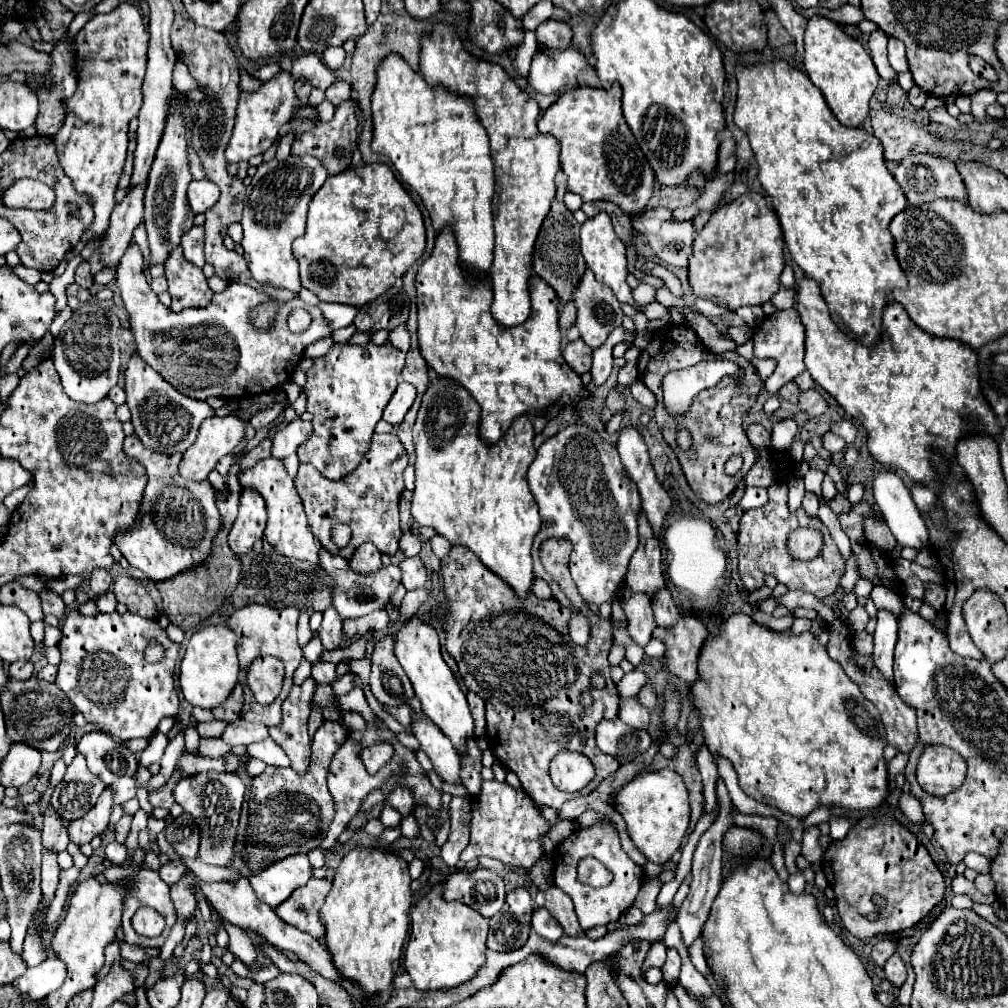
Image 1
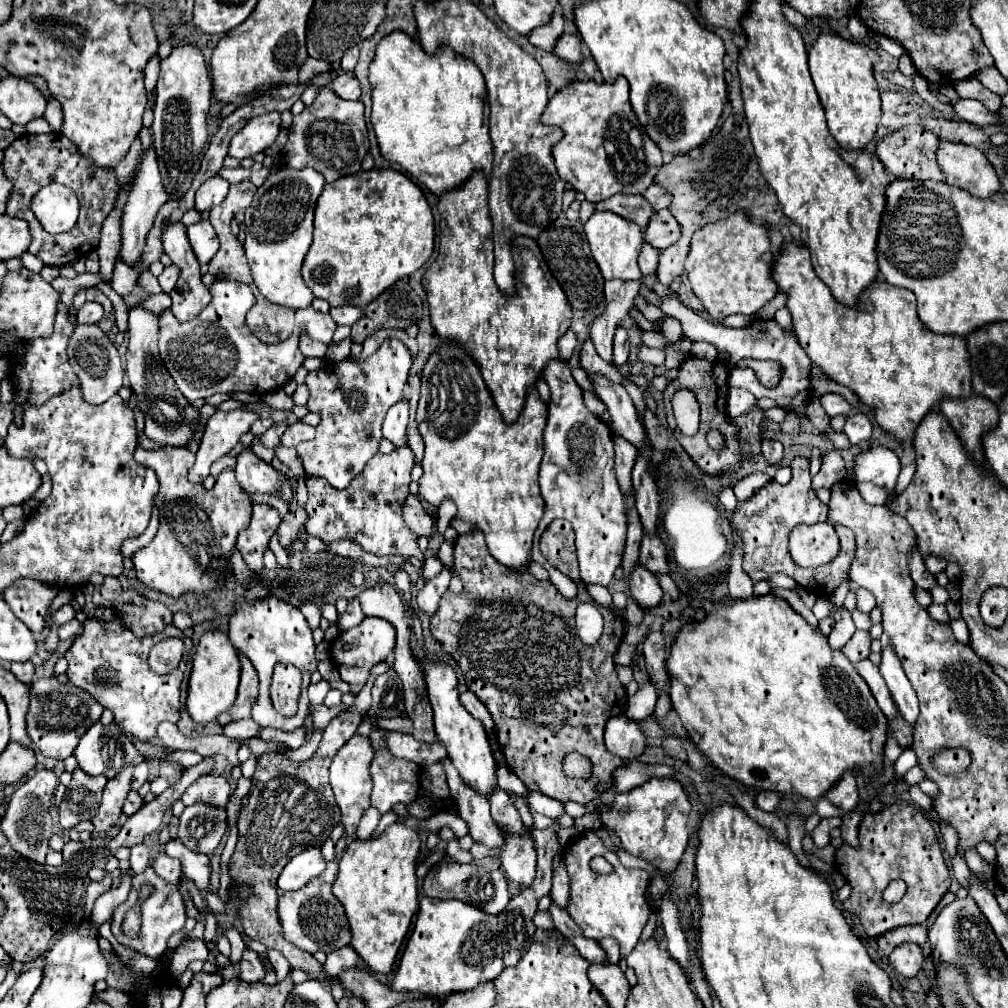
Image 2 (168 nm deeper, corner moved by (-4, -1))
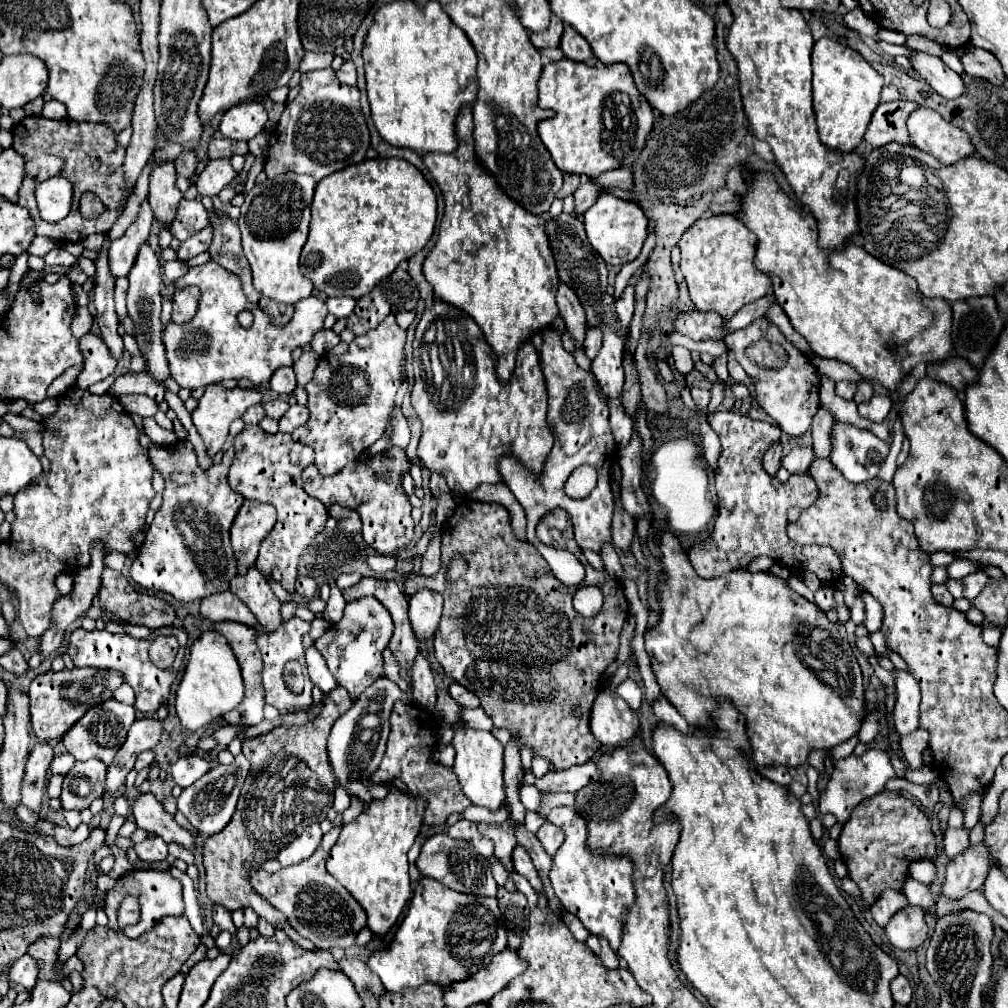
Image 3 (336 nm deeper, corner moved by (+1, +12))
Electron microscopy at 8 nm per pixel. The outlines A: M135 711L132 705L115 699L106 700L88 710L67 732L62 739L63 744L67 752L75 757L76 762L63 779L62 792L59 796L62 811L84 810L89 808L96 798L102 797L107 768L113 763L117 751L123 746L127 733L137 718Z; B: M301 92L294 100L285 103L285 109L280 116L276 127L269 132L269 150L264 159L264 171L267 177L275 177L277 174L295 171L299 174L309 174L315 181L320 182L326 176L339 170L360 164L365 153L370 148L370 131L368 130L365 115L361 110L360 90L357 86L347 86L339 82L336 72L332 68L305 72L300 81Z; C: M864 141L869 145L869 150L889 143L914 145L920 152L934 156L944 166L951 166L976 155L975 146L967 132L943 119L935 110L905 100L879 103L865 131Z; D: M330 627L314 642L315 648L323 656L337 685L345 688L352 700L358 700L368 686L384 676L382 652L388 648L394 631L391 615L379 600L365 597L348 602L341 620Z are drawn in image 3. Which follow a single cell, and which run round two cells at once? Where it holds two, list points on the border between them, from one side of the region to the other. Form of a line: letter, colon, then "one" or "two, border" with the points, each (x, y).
A: two, border (76, 761), (94, 757), (100, 759), (108, 766)
B: one
C: two, border (919, 108), (906, 119), (906, 127), (912, 144)
D: one

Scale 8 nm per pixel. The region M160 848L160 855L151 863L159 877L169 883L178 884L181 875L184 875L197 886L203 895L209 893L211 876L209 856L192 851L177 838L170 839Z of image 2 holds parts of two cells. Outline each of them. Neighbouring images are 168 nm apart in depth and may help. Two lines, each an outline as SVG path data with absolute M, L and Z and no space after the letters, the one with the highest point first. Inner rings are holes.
M170 839L166 845L161 846L161 851L166 855L180 861L182 874L190 879L203 895L209 893L211 866L209 856L196 853L182 844L180 839Z
M162 851L151 863L151 866L159 877L169 881L169 883L178 884L181 875L183 875L180 861Z

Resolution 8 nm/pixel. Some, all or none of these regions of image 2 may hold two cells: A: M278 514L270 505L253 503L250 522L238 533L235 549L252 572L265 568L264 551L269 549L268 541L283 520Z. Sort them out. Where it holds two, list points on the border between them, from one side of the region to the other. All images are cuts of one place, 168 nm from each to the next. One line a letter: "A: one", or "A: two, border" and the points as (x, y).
A: one

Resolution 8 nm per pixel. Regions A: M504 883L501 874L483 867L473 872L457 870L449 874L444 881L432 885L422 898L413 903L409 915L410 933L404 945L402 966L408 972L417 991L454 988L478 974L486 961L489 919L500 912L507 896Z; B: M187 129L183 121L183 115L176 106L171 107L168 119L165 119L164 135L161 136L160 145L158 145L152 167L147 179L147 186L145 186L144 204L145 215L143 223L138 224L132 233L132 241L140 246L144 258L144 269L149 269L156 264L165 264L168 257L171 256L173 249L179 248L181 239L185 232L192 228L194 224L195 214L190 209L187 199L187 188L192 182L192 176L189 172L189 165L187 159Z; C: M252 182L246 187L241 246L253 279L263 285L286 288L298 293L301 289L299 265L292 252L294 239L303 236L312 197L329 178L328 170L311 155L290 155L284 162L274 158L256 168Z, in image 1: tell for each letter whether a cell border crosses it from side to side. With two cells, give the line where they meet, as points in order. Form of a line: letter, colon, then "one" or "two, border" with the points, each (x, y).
A: two, border (444, 880), (442, 895), (446, 900), (461, 901), (488, 919)
B: two, border (143, 223), (149, 244), (148, 262), (150, 266)
C: one

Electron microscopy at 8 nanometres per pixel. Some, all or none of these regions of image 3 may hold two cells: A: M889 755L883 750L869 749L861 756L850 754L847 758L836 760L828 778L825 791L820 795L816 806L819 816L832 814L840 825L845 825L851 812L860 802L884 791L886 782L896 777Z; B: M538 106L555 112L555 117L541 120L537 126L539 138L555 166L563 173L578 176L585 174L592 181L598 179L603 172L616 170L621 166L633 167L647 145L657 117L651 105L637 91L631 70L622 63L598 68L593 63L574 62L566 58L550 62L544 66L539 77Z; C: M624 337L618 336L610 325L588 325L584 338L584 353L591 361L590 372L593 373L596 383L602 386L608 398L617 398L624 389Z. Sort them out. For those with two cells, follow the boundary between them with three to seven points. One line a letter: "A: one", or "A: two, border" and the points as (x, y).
A: one
B: one
C: two, border (600, 326), (601, 343), (592, 361)

